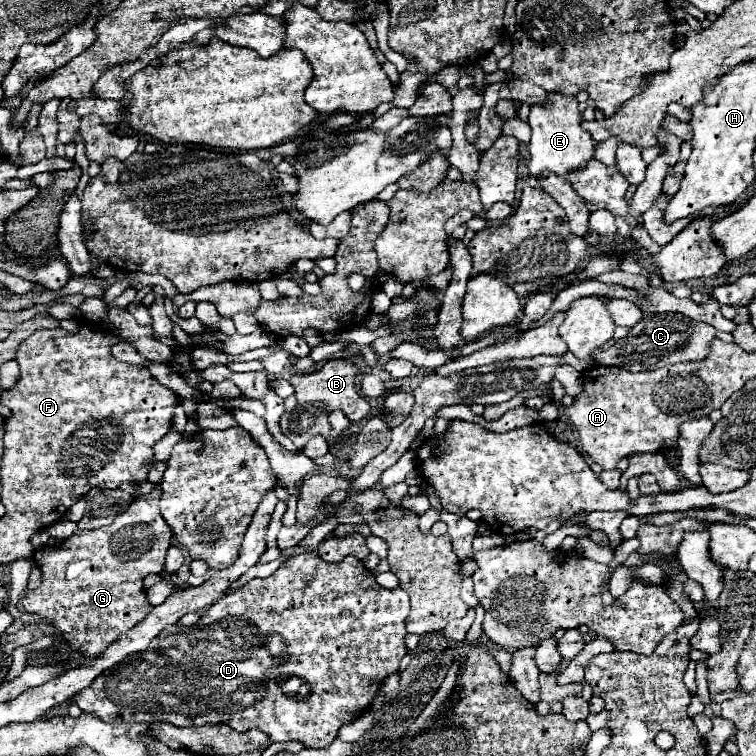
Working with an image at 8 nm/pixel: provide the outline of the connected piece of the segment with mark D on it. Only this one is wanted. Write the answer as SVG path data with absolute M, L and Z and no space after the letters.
M303 551L299 555L291 555L273 575L265 579L251 579L245 589L239 589L237 593L227 593L219 601L215 601L205 615L199 617L199 621L191 627L185 625L171 625L165 627L145 651L135 653L121 661L121 665L113 665L113 669L107 669L93 681L93 685L79 691L73 699L79 705L83 713L93 713L101 717L107 723L153 723L153 721L165 721L177 727L185 725L207 725L207 723L225 723L233 727L235 731L251 731L259 729L271 737L271 741L301 741L307 747L323 747L329 745L335 737L341 725L355 721L359 715L369 709L369 701L373 703L377 691L381 689L381 683L391 673L399 671L399 663L403 655L407 653L405 645L405 617L409 615L409 595L397 587L397 589L383 589L377 585L375 575L363 567L363 563L349 555L339 563L327 563L319 557L318 552Z

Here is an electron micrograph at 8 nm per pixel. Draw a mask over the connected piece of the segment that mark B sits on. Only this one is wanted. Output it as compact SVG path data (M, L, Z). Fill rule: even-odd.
M339 357L339 359L329 359L319 371L315 373L307 373L307 375L293 375L291 385L295 389L295 397L297 397L297 407L289 413L285 413L285 417L293 417L293 419L281 419L281 431L299 447L303 449L305 443L315 437L315 435L323 435L329 437L331 433L331 423L329 423L329 413L335 409L341 409L347 419L351 423L359 423L363 421L371 407L369 401L359 393L359 367L347 359L347 357Z

